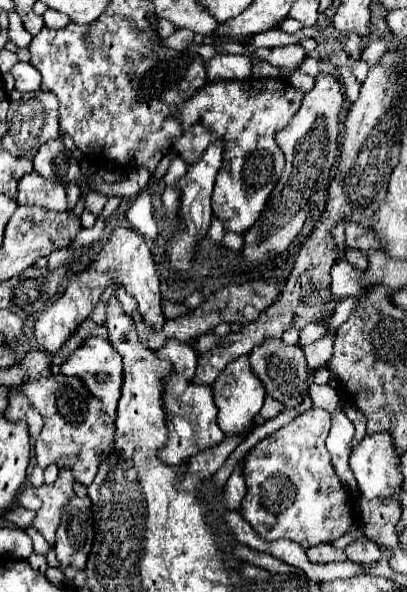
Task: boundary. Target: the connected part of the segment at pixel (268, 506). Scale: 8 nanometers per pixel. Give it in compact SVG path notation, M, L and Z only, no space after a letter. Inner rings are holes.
M310 408L290 424L282 426L274 434L260 440L244 460L244 480L246 480L246 496L242 500L240 514L246 522L264 538L278 540L290 538L298 542L302 548L316 546L326 540L334 540L346 532L346 526L354 522L354 512L350 502L342 502L342 494L348 494L330 464L330 454L326 450L326 436L330 430L332 414L324 408Z

